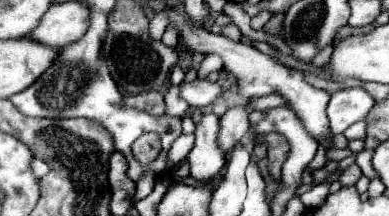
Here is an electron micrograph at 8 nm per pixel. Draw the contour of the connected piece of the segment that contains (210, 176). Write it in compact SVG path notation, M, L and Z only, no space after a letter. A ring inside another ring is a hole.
M208 112L196 126L196 142L188 154L190 174L200 182L212 182L226 164L226 154L218 146L218 116Z

